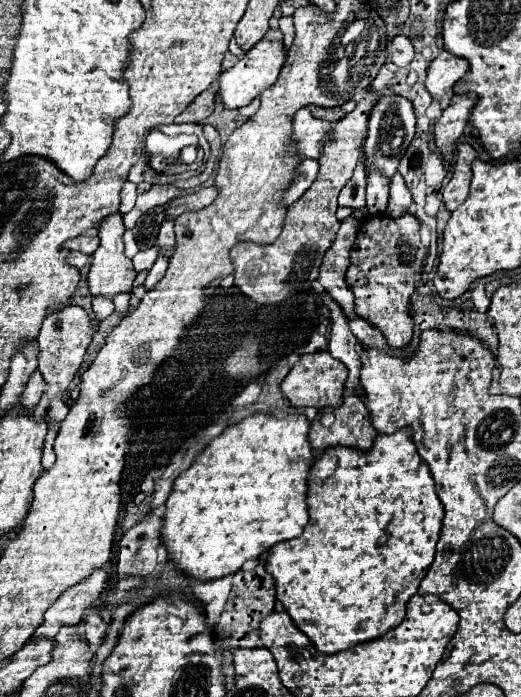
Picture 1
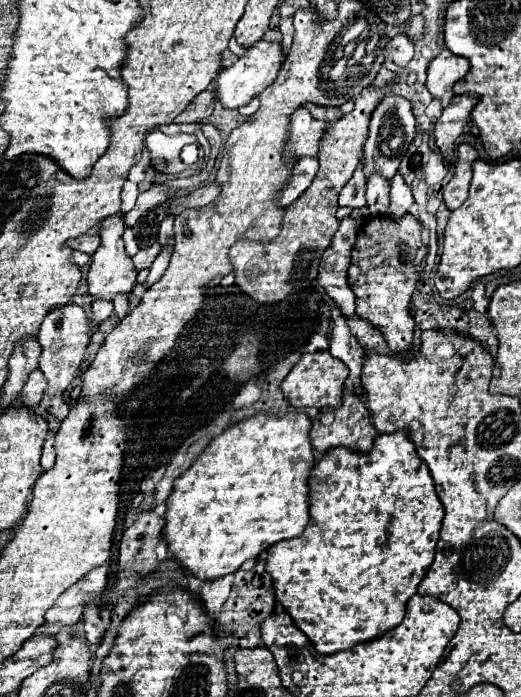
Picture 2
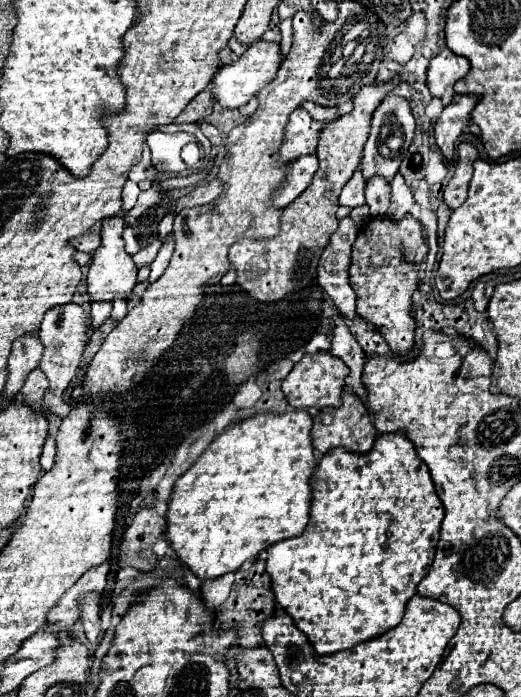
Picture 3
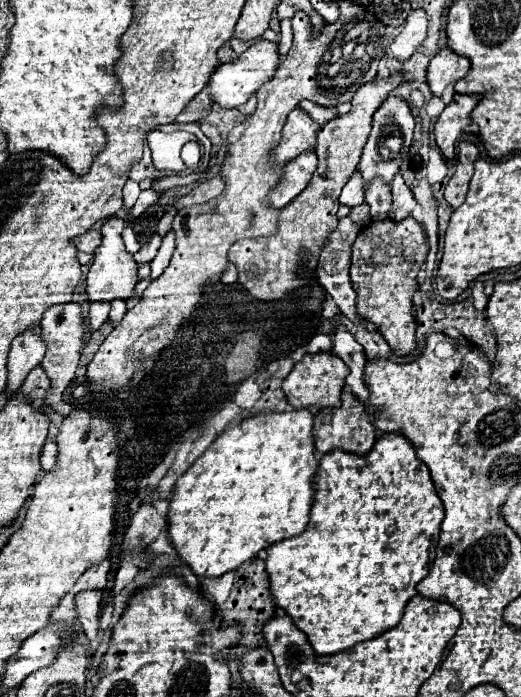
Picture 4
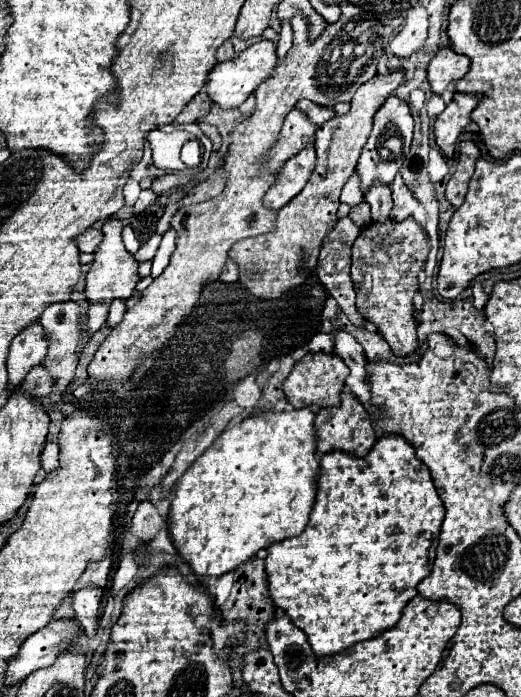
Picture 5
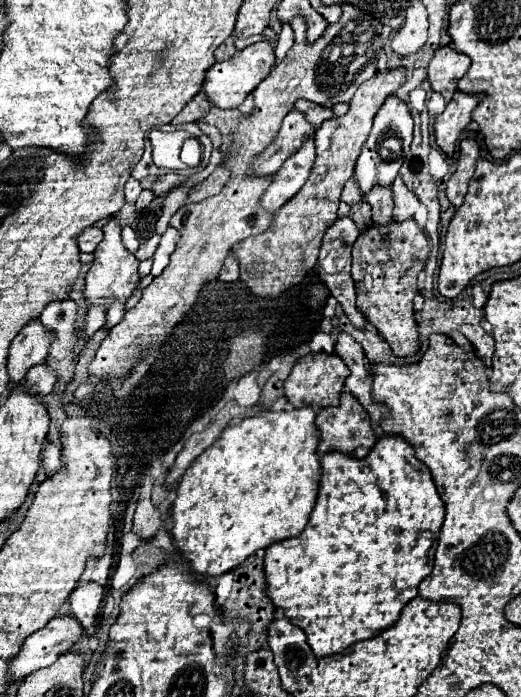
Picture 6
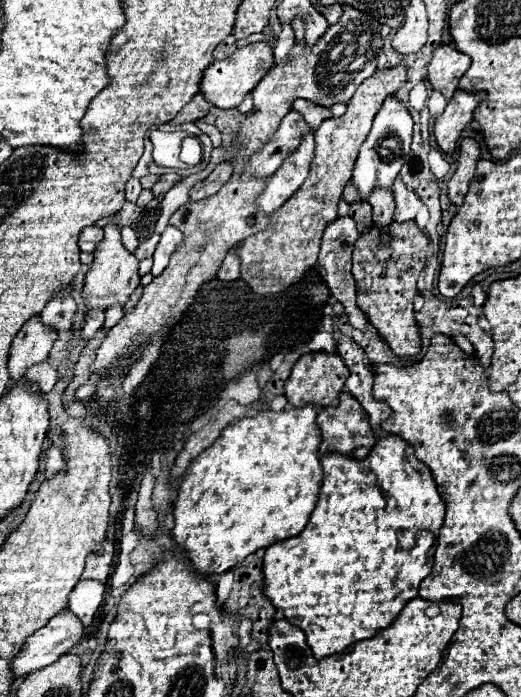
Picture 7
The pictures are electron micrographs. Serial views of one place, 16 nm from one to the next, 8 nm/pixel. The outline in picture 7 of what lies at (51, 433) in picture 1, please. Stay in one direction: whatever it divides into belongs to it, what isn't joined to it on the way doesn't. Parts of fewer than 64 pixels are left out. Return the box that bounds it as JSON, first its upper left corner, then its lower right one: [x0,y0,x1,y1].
[46,446,66,480]

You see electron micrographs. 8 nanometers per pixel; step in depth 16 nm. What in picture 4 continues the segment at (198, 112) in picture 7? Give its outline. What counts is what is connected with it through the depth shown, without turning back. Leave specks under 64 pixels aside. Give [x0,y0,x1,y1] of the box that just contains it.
[176,90,212,124]

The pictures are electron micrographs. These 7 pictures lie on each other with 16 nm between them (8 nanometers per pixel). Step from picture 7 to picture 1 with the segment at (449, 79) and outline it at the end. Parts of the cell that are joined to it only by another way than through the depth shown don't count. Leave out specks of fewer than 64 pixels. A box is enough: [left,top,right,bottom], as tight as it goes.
[426,50,470,108]

